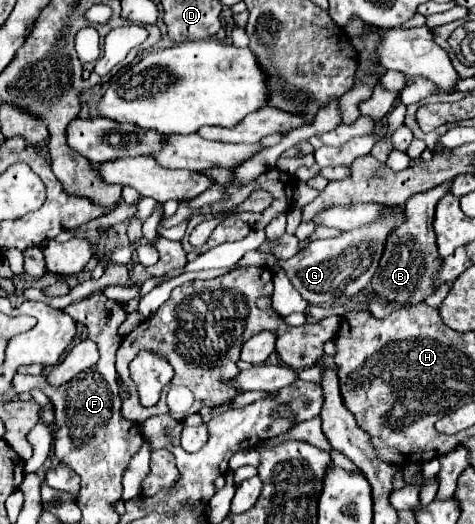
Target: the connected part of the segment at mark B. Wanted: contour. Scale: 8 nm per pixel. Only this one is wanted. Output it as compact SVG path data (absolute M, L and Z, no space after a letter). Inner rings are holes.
M436 186L436 190L428 190L424 194L414 194L408 202L406 202L406 212L408 212L408 220L390 234L388 242L386 242L386 250L384 256L380 260L380 266L374 274L372 280L372 290L382 298L382 300L398 300L404 304L418 304L424 302L436 288L432 286L432 282L428 282L428 278L432 278L432 274L436 274L436 270L440 270L440 262L442 258L438 256L436 250L436 236L434 236L434 210L436 204L440 202L440 198L448 192L448 186Z

